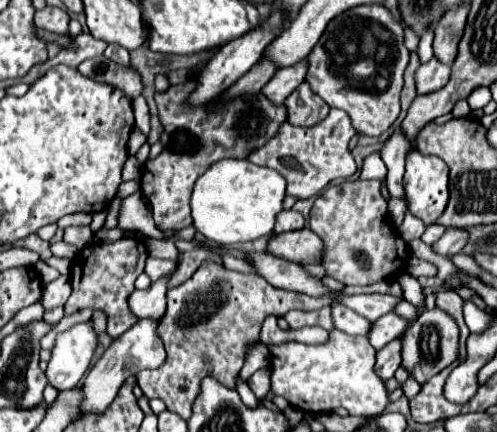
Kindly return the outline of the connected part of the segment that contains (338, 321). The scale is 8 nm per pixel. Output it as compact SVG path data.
M335 302L331 304L331 318L333 318L333 326L345 334L351 336L365 336L371 322L363 320L363 316L359 316L357 312L353 312L351 308Z

